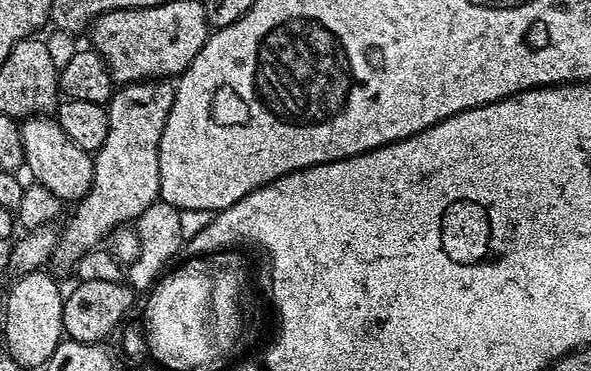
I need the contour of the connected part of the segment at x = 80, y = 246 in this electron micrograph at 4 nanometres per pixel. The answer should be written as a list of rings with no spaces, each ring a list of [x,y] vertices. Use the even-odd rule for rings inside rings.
[[[165,80],[126,83],[122,85],[107,104],[108,132],[100,148],[94,153],[92,186],[76,203],[75,212],[62,227],[60,240],[53,249],[52,269],[56,272],[69,271],[78,261],[91,250],[96,249],[100,242],[113,228],[136,221],[143,212],[155,201],[160,199],[161,177],[159,176],[159,140],[162,139],[163,128],[174,103],[175,88]]]

